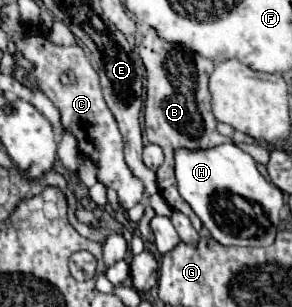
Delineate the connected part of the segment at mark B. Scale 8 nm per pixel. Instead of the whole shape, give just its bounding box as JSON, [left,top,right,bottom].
[138,29,226,229]

